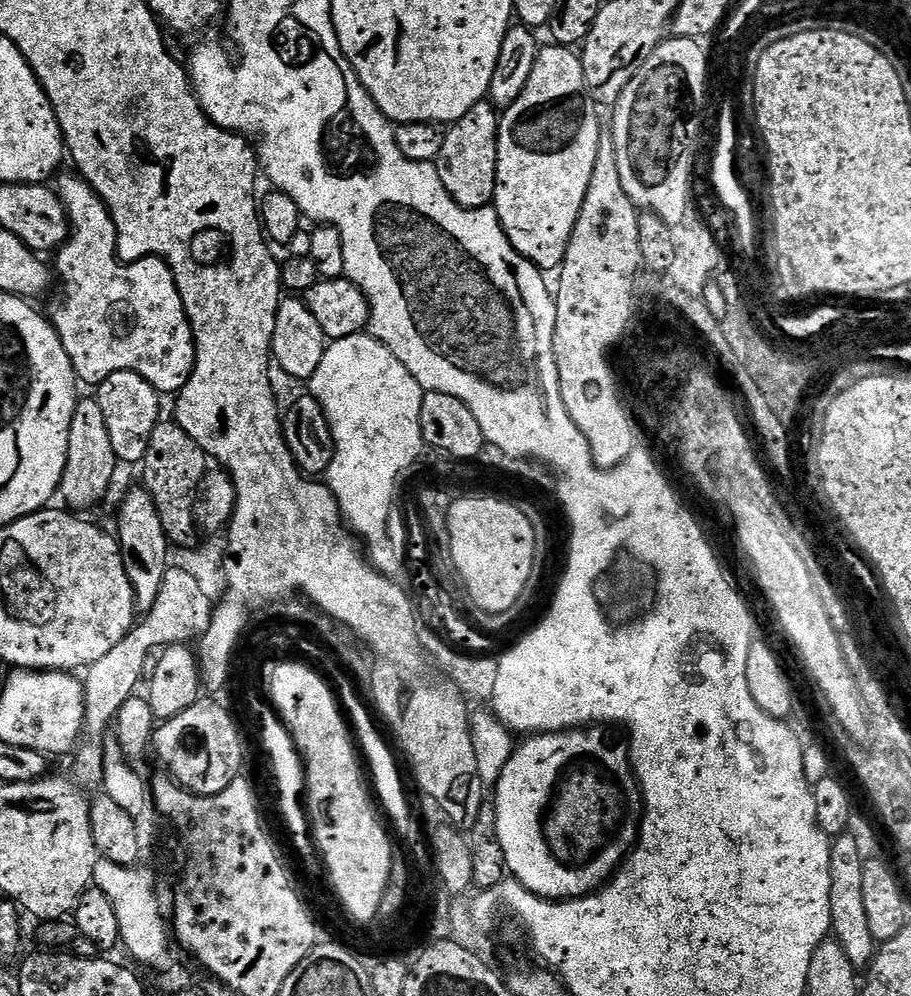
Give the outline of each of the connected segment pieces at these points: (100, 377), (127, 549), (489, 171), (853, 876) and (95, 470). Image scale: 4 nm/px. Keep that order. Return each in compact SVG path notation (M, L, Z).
M78 174L72 176L59 177L60 188L58 187L58 195L61 204L66 206L68 213L68 223L70 231L68 239L64 241L62 247L55 253L56 268L54 264L54 272L64 283L64 297L60 300L60 305L56 308L56 313L51 313L50 319L55 327L56 333L60 336L62 346L66 350L66 354L72 363L72 369L76 371L76 379L81 385L92 384L91 386L99 386L103 380L110 378L110 374L118 374L119 372L133 372L142 378L146 378L146 382L150 382L150 386L154 386L156 391L161 394L179 393L180 389L186 386L186 382L190 378L193 368L196 366L196 343L192 337L192 327L188 321L186 310L182 306L182 298L178 294L178 286L176 285L176 276L170 270L170 266L165 260L159 260L156 256L148 256L144 260L137 260L135 264L123 264L116 255L116 227L108 213L108 207L103 200L96 197L96 191Z
M137 486L133 492L125 494L124 501L120 504L118 539L126 574L136 595L136 607L141 613L147 614L162 590L162 578L170 567L170 560L168 560L170 541L162 530L162 518L158 518L158 510L147 488Z
M491 103L470 106L462 118L452 121L444 133L442 154L434 162L440 184L446 186L448 198L457 208L487 208L496 199L496 171L498 170L498 138L500 117Z
M841 834L832 840L830 854L830 918L831 935L846 950L846 958L857 970L864 970L875 960L878 941L870 934L870 922L866 918L866 902L862 898L862 878L865 861L858 854L855 835Z
M95 398L77 399L74 418L70 418L70 438L66 466L60 479L59 499L64 499L69 509L76 514L84 514L87 508L100 504L104 495L112 488L112 479L116 476L118 461L114 454L114 446L110 442L110 434L106 431L106 418L102 415L102 406L98 406Z

